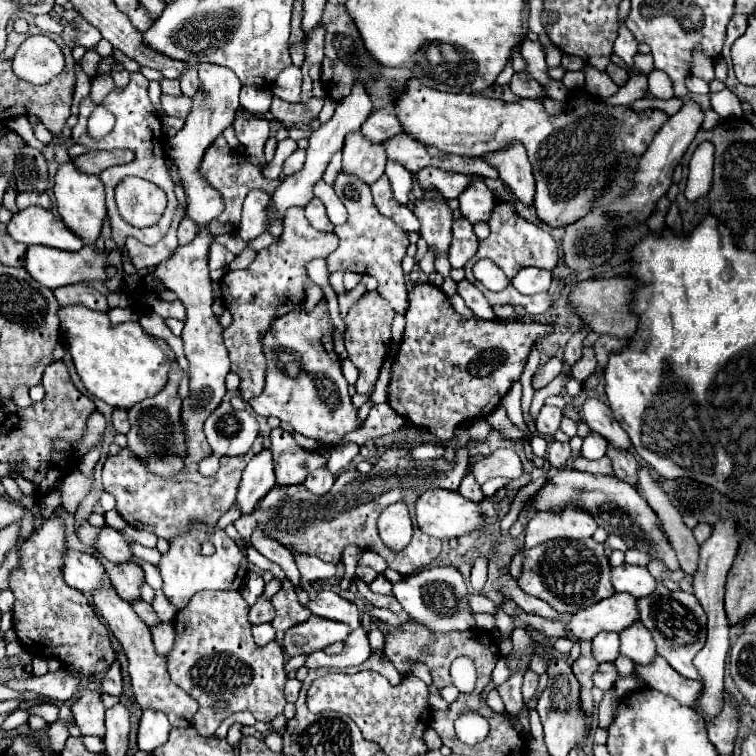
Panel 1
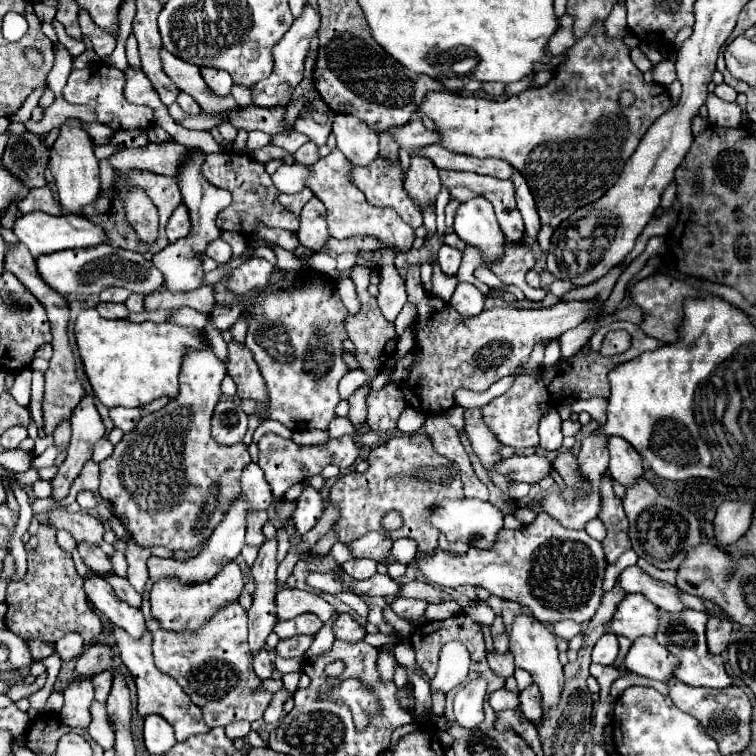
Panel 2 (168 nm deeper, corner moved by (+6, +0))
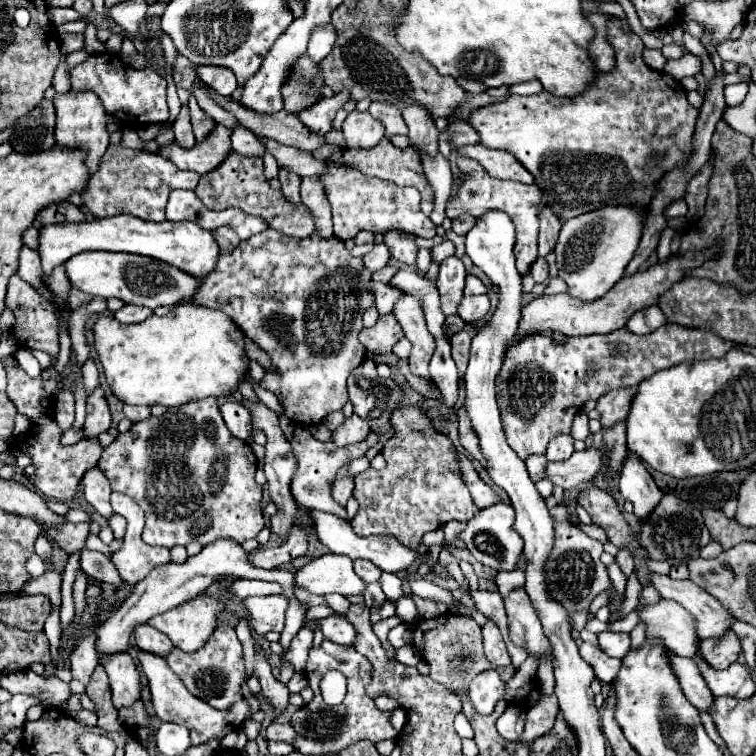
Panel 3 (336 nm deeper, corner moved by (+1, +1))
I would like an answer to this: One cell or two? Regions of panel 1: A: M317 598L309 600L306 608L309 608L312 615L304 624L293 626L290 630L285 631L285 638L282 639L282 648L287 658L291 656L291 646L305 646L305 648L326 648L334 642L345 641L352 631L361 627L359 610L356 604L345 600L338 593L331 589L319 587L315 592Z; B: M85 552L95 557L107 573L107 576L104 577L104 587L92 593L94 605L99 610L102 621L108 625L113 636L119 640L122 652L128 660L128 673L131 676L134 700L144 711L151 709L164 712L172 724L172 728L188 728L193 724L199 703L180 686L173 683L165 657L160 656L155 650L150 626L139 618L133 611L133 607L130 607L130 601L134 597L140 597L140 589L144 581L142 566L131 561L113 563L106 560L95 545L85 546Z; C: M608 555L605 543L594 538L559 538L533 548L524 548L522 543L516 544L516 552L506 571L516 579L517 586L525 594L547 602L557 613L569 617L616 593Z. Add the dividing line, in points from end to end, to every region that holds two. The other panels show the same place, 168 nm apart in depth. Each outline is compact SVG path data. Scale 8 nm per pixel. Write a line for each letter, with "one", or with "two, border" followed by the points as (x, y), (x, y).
A: two, border (312, 615), (345, 623), (351, 631)
B: two, border (107, 575), (115, 591), (123, 599), (129, 601)
C: two, border (516, 552), (518, 550), (521, 552), (520, 574), (517, 579)

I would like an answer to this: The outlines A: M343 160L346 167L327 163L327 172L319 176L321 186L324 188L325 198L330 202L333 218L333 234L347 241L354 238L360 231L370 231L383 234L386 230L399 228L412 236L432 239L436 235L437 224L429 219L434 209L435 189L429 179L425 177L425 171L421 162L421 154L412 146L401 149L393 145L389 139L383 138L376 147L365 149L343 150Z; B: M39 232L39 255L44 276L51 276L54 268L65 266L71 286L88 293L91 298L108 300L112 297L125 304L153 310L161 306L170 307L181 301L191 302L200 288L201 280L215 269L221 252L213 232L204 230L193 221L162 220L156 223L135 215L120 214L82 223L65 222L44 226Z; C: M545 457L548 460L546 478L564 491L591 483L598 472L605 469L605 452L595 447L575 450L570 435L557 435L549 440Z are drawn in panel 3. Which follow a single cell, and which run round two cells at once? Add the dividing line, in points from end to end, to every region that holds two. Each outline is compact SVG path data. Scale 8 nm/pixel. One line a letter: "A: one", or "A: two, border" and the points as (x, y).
A: two, border (347, 166), (400, 186), (413, 186), (420, 194), (420, 209), (428, 216)
B: two, border (65, 265), (74, 254), (85, 250), (121, 251), (142, 254), (167, 262), (200, 280)
C: two, border (575, 450), (564, 460), (548, 462)

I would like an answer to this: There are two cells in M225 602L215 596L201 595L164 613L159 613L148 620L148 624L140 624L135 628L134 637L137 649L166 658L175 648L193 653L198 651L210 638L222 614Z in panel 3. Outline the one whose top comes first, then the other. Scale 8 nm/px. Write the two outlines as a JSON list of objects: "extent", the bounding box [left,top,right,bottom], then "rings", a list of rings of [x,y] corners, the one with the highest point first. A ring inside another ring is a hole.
[{"extent":[148,595,225,653],"rings":[[[201,595],[182,603],[182,605],[172,610],[151,617],[148,620],[148,624],[156,628],[157,631],[164,633],[164,636],[168,637],[170,642],[172,642],[174,648],[185,651],[186,653],[193,653],[204,647],[210,635],[217,628],[218,621],[221,615],[224,614],[224,610],[225,602],[218,598],[218,596]]]},{"extent":[134,624,174,658],"rings":[[[140,624],[135,628],[134,637],[137,649],[153,653],[158,657],[166,658],[169,652],[173,651],[174,645],[170,642],[164,633],[157,631],[150,624]]]}]

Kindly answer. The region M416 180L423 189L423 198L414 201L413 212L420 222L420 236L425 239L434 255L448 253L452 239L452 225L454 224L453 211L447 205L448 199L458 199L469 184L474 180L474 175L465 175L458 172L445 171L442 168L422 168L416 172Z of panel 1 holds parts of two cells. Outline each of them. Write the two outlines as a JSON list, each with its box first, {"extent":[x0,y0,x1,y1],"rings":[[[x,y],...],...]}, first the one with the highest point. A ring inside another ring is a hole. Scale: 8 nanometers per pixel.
[{"extent":[415,166,474,199],"rings":[[[431,166],[422,168],[415,175],[421,189],[432,189],[446,199],[458,199],[474,180],[474,175],[449,172]]]},{"extent":[413,189,454,255],"rings":[[[423,189],[423,198],[414,201],[413,212],[420,222],[420,236],[425,239],[434,255],[448,253],[450,240],[452,239],[452,225],[454,224],[453,211],[447,205],[448,199],[432,189]]]}]

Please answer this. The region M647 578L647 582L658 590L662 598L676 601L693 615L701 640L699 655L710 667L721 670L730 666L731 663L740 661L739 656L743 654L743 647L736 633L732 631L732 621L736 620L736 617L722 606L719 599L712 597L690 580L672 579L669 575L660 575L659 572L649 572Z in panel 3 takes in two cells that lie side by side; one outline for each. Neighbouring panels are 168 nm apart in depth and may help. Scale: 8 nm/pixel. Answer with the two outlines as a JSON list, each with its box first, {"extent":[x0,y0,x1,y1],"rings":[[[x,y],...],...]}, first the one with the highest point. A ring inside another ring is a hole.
[{"extent":[647,572,735,640],"rings":[[[649,572],[647,578],[647,582],[658,590],[662,598],[676,601],[693,615],[700,640],[719,640],[732,631],[735,615],[722,606],[719,599],[712,597],[692,581],[672,579],[659,572]]]},{"extent":[699,631,743,670],"rings":[[[733,631],[728,632],[722,639],[703,639],[699,646],[699,655],[710,667],[721,670],[731,663],[740,661],[743,654],[738,636]]]}]

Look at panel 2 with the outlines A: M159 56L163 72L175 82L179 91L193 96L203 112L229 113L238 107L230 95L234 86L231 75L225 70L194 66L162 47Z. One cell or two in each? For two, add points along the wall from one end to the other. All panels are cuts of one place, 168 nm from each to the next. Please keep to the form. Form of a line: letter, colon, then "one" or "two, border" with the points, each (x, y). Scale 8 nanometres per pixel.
A: two, border (200, 67), (199, 73), (203, 81), (216, 95), (229, 95)

